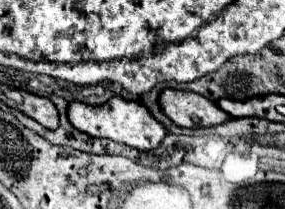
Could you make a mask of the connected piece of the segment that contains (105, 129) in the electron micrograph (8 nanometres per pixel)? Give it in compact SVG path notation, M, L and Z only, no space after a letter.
M120 96L110 98L102 106L88 106L82 102L70 102L68 118L70 118L72 126L84 134L90 134L96 138L110 138L114 142L132 146L132 148L142 150L142 152L154 150L162 142L162 138L166 136L166 128L150 114L150 110L144 104L130 102L130 100L120 98Z

